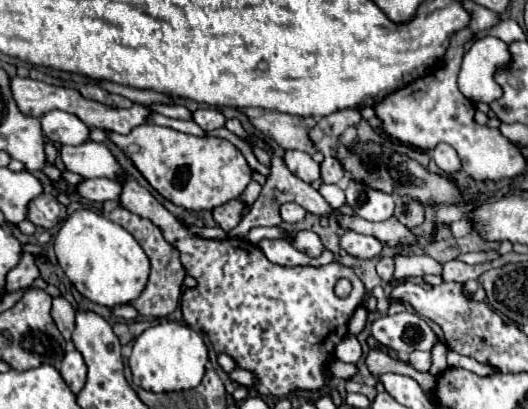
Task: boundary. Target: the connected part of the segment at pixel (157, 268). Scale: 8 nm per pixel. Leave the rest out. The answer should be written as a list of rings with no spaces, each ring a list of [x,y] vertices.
[[[116,208],[110,212],[108,216],[114,224],[120,224],[122,228],[126,228],[134,238],[136,242],[142,246],[142,250],[146,252],[148,260],[150,260],[150,278],[148,278],[148,284],[146,288],[142,290],[142,294],[138,296],[138,300],[132,300],[130,304],[138,310],[140,316],[152,316],[152,318],[162,318],[162,316],[168,316],[172,314],[176,308],[178,308],[178,302],[180,302],[180,296],[182,296],[182,280],[186,276],[182,264],[180,264],[180,254],[174,246],[170,246],[160,228],[154,226],[150,220],[146,218],[140,218],[136,214],[132,214],[130,210],[126,208]]]

